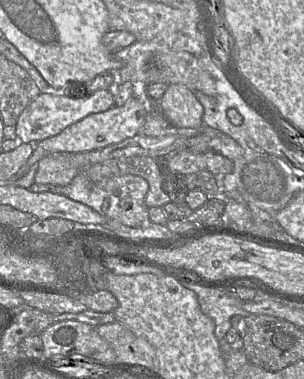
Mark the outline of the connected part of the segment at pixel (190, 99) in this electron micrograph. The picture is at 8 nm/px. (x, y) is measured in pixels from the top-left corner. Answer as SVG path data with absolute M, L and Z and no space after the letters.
M169 84L157 104L164 117L176 127L200 129L203 126L204 108L183 84Z

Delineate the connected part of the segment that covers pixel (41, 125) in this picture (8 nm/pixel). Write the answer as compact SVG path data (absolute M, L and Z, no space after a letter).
M108 89L84 95L79 93L78 96L40 93L19 115L15 125L17 139L19 142L35 144L58 135L66 127L90 114L104 112L113 106L114 96Z

